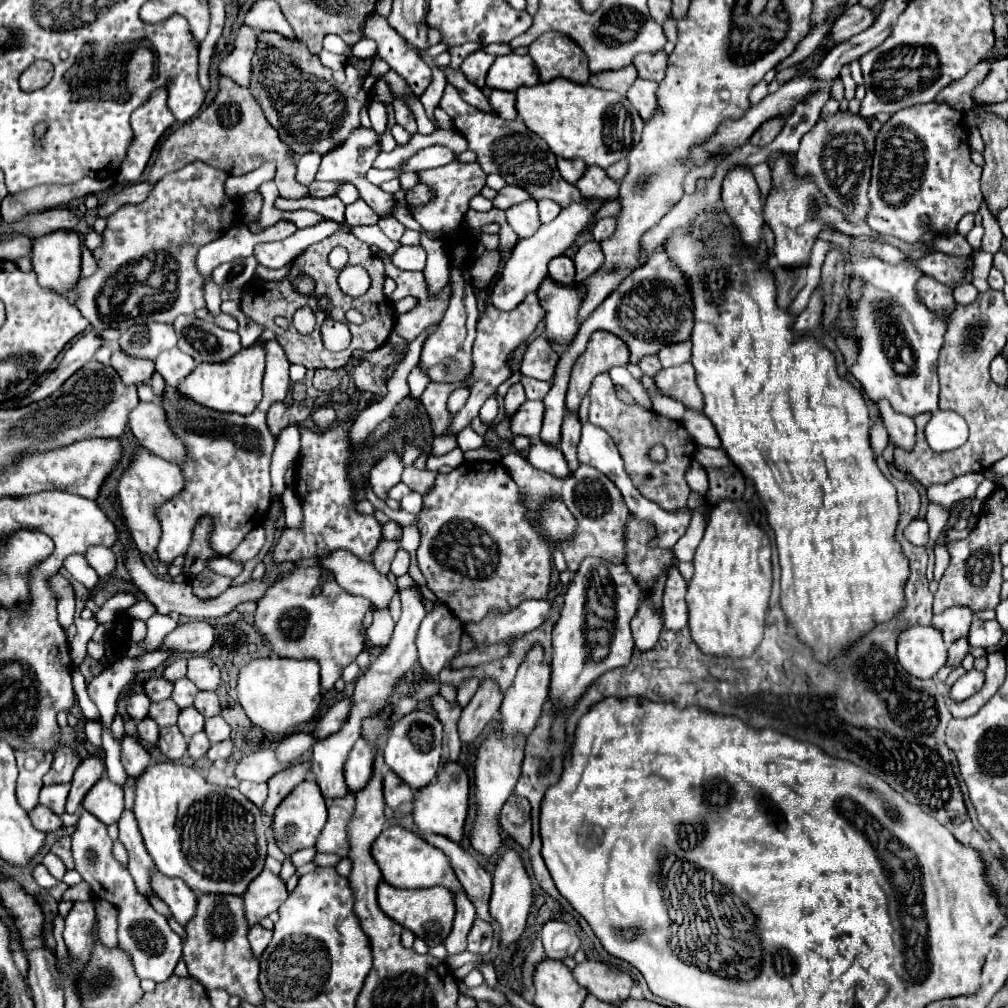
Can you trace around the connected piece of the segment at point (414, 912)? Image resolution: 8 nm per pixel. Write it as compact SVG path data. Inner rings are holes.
M381 882L377 888L377 900L379 900L379 908L383 908L387 916L391 916L403 928L411 930L417 938L425 938L429 946L441 944L445 936L451 932L453 916L455 916L453 892L443 886L421 888L421 890L399 890L387 882Z

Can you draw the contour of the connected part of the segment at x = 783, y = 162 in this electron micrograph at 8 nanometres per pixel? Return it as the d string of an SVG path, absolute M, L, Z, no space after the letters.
M779 158L775 162L775 168L773 168L773 190L771 190L769 198L765 200L763 214L765 214L765 222L771 226L771 230L775 234L775 258L779 260L779 264L783 268L791 268L791 266L793 268L801 268L801 266L809 264L813 242L815 242L817 234L821 232L821 228L825 224L831 224L837 230L847 230L847 234L851 234L851 236L867 234L867 236L871 236L875 240L883 240L883 242L895 246L905 253L922 249L921 242L909 244L892 236L882 236L877 234L877 232L871 232L871 228L867 228L867 224L853 226L851 222L847 222L839 210L835 210L835 208L825 204L825 196L815 188L815 184L811 180L793 176L791 164L789 164L787 158Z

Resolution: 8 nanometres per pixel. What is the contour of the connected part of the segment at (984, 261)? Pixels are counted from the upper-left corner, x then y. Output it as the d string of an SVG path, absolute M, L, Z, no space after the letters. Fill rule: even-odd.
M977 250L971 254L971 260L975 264L973 268L973 286L979 290L979 292L987 292L989 286L987 286L987 274L991 270L991 262L993 262L993 254L989 252L983 252L983 250Z

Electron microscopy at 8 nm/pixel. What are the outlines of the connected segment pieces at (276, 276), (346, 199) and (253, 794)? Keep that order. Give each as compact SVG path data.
M259 264L255 272L261 272L261 276L263 276L263 278L267 278L267 280L281 280L281 278L285 278L285 276L287 276L289 268L291 268L291 264L287 264L287 266L285 266L285 268L281 268L281 270L269 270L269 268L265 268L265 266L261 266L261 264Z
M341 184L341 186L337 188L335 196L341 198L343 204L351 204L351 202L355 202L355 200L359 198L359 192L357 192L357 188L355 188L353 184Z
M241 782L239 784L239 790L241 794L245 794L253 804L257 806L263 806L265 800L267 800L267 784L253 784L253 782Z

